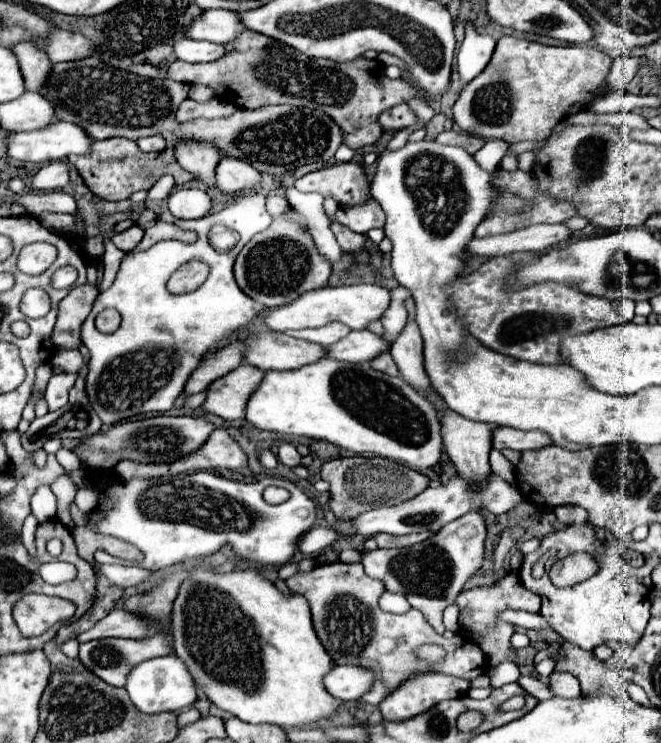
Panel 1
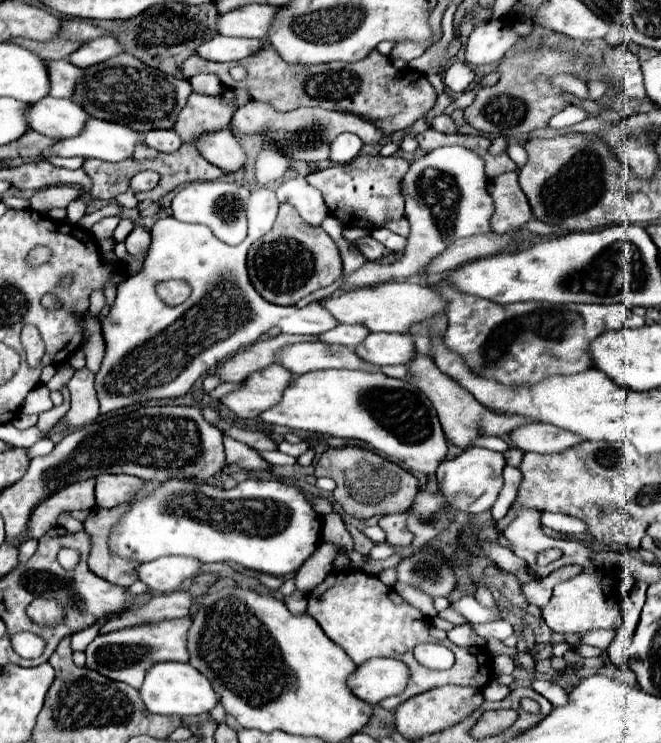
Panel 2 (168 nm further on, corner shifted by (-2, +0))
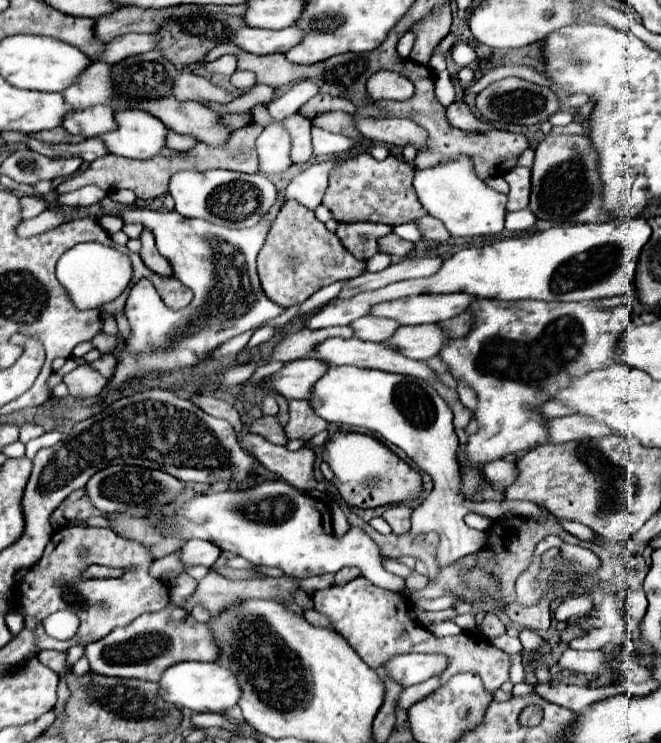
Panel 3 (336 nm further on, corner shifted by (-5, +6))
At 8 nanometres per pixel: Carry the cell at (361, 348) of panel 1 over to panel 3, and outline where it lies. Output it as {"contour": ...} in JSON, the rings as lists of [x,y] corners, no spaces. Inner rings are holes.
{"contour":[[[422,324],[422,326],[400,326],[390,340],[384,340],[384,344],[390,344],[390,348],[398,348],[404,356],[412,360],[428,360],[440,352],[446,342],[446,334],[438,324]]]}

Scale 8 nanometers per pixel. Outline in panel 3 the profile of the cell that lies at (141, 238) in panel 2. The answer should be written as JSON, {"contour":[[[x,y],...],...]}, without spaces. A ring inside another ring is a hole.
{"contour":[[[142,230],[140,242],[142,242],[140,256],[142,256],[144,264],[146,264],[152,272],[156,272],[156,274],[160,274],[160,276],[170,276],[170,274],[172,274],[170,264],[158,254],[156,244],[154,244],[154,234],[152,234],[150,230]]]}

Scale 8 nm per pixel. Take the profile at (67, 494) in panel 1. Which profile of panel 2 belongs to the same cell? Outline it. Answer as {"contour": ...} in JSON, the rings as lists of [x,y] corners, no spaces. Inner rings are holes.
{"contour":[[[61,514],[61,516],[59,516],[59,526],[63,526],[63,528],[69,530],[69,532],[79,532],[79,530],[83,530],[83,522],[71,518],[69,514]]]}

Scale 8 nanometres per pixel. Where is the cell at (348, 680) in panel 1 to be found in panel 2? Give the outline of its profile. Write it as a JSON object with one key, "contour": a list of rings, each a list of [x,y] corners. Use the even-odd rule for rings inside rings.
{"contour":[[[371,658],[349,678],[351,690],[369,704],[377,704],[383,698],[401,694],[407,682],[409,668],[395,658]]]}

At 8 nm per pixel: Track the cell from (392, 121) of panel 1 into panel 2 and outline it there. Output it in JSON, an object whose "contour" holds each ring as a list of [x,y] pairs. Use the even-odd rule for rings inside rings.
{"contour":[[[441,114],[437,118],[433,118],[431,122],[431,128],[435,128],[437,132],[443,132],[443,134],[457,134],[457,124],[451,116],[447,114]]]}

